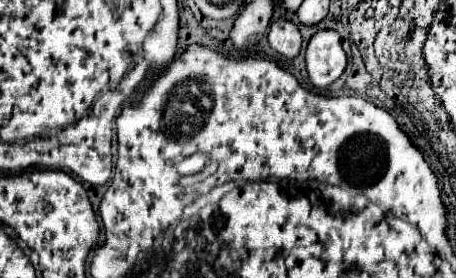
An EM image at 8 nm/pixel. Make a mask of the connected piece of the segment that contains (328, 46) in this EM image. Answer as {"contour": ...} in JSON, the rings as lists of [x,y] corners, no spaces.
{"contour":[[[318,30],[306,48],[306,70],[318,88],[328,88],[342,76],[346,68],[346,54],[342,50],[340,34],[334,30]]]}

